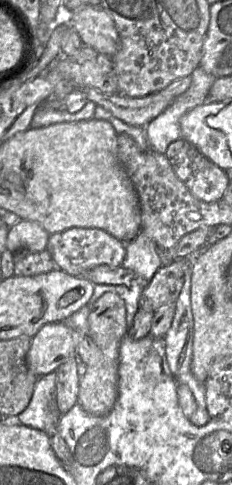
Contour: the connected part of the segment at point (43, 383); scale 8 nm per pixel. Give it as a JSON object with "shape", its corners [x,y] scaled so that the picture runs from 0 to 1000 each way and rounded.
{"shape":[[[220,767],[164,779],[134,825],[116,839],[73,858],[95,876],[190,887],[203,858],[233,837],[241,804],[241,769]]]}

